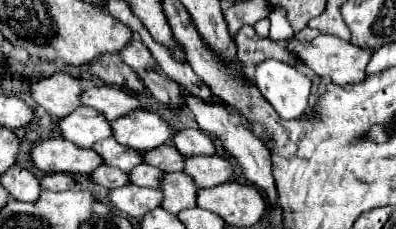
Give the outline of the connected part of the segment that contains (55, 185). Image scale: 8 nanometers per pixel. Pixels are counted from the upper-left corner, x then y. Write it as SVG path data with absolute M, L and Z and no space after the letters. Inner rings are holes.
M46 174L40 178L40 186L44 190L60 192L60 190L72 190L76 186L76 182L70 174Z

